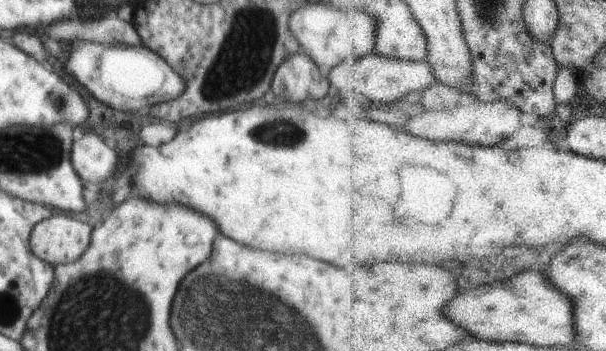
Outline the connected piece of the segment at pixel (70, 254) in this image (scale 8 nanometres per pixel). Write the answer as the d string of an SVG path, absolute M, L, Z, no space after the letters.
M55 212L33 227L30 235L30 246L35 257L55 267L56 265L72 264L77 261L89 247L93 224L85 217L70 213Z

